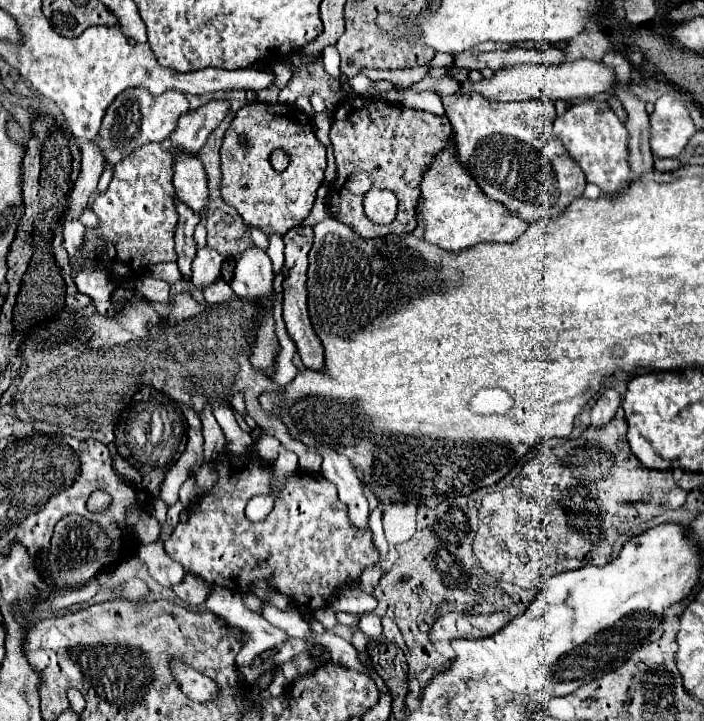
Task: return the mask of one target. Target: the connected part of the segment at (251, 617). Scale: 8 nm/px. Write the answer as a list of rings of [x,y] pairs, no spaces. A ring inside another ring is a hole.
[[[212,587],[210,589],[210,599],[206,599],[206,609],[210,613],[214,613],[218,619],[222,619],[232,631],[242,635],[242,649],[236,655],[236,665],[238,667],[250,665],[254,657],[258,657],[260,653],[264,653],[264,651],[268,651],[268,649],[272,649],[272,647],[276,647],[276,645],[286,641],[286,631],[276,627],[276,625],[272,625],[270,621],[266,621],[260,613],[248,609],[244,605],[240,593],[236,593],[236,591],[228,591],[226,587]]]

